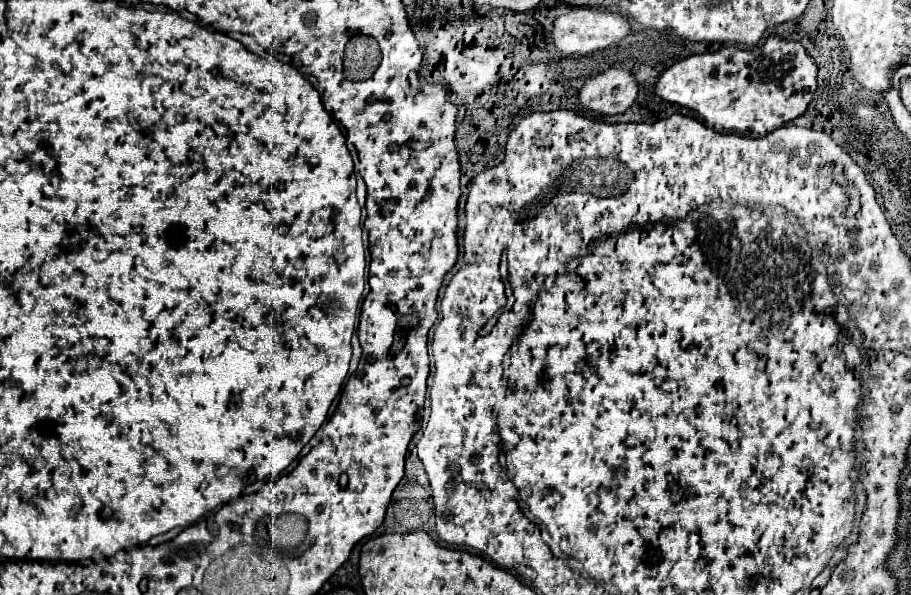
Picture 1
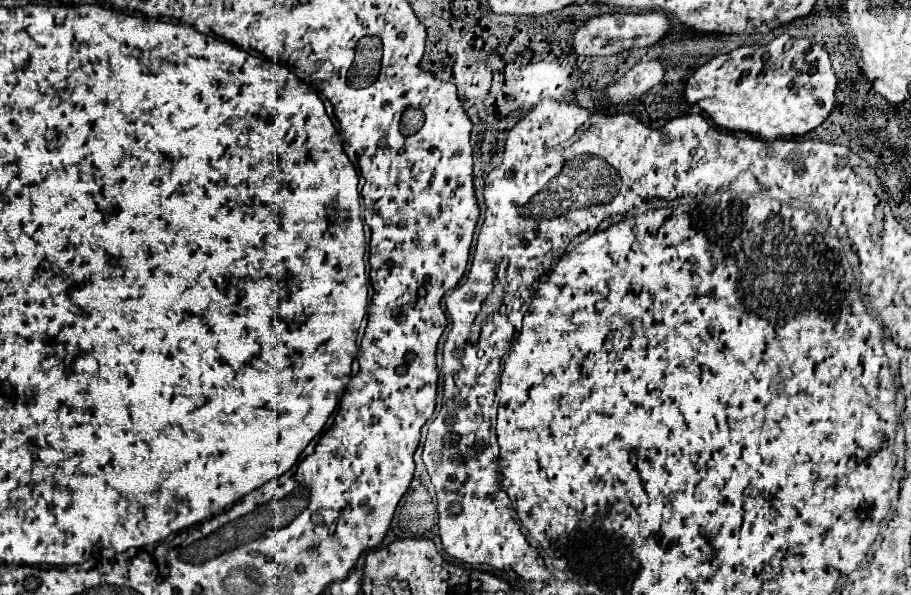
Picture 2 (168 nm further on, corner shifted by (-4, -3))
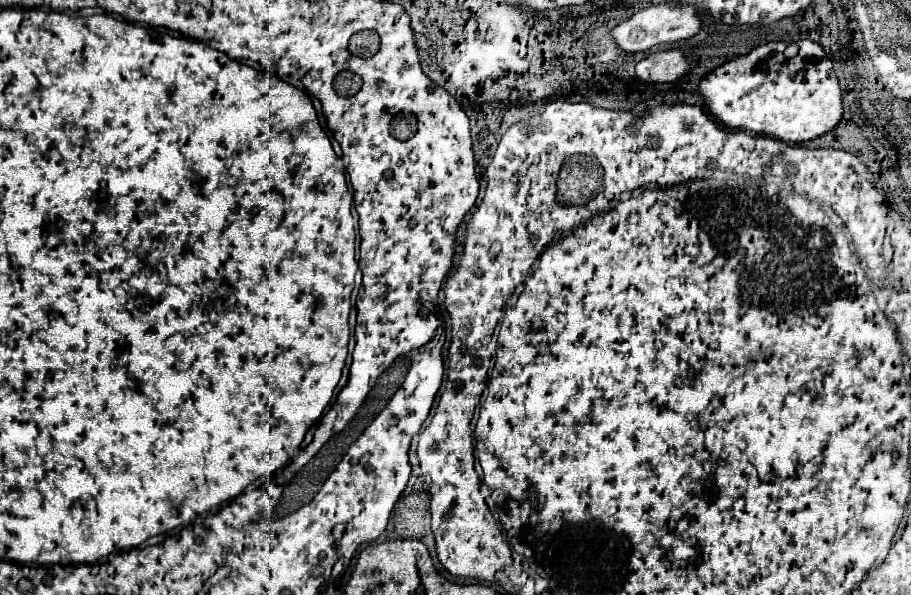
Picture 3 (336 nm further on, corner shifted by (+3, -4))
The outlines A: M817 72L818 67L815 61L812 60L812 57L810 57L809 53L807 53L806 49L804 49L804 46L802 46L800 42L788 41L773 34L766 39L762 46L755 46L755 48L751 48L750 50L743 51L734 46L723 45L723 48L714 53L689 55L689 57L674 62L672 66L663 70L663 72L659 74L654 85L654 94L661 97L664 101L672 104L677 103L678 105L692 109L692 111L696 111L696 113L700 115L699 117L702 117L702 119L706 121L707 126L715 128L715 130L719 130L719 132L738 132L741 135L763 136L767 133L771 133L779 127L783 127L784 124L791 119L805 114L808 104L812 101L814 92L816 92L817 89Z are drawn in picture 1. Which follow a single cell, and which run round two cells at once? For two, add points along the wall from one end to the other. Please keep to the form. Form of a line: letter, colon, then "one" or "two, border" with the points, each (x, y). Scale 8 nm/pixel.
A: one

